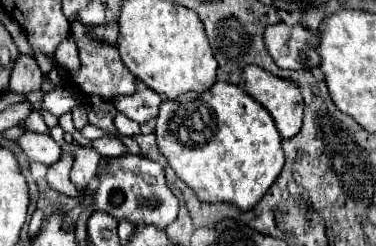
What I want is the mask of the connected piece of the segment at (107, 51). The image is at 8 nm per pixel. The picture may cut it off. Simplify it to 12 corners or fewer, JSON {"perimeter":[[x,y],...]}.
{"perimeter":[[70,29],[80,71],[68,77],[82,95],[114,99],[136,91],[116,47]]}

